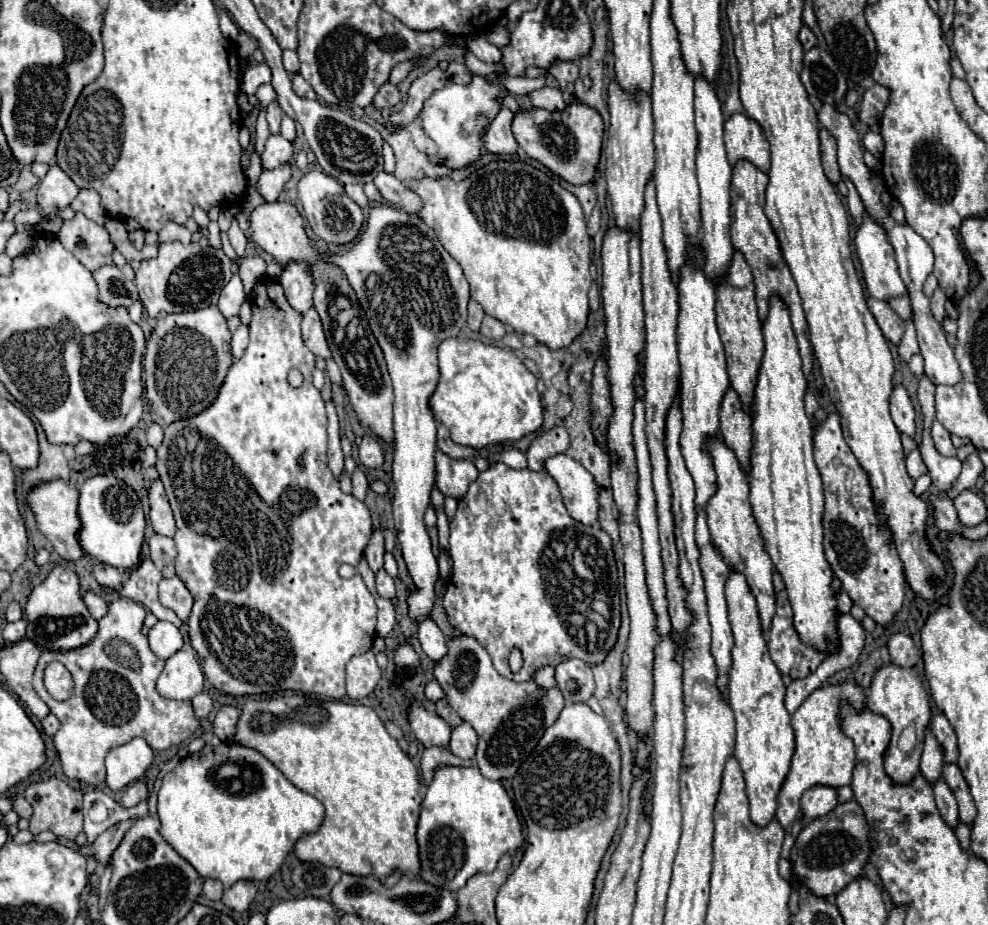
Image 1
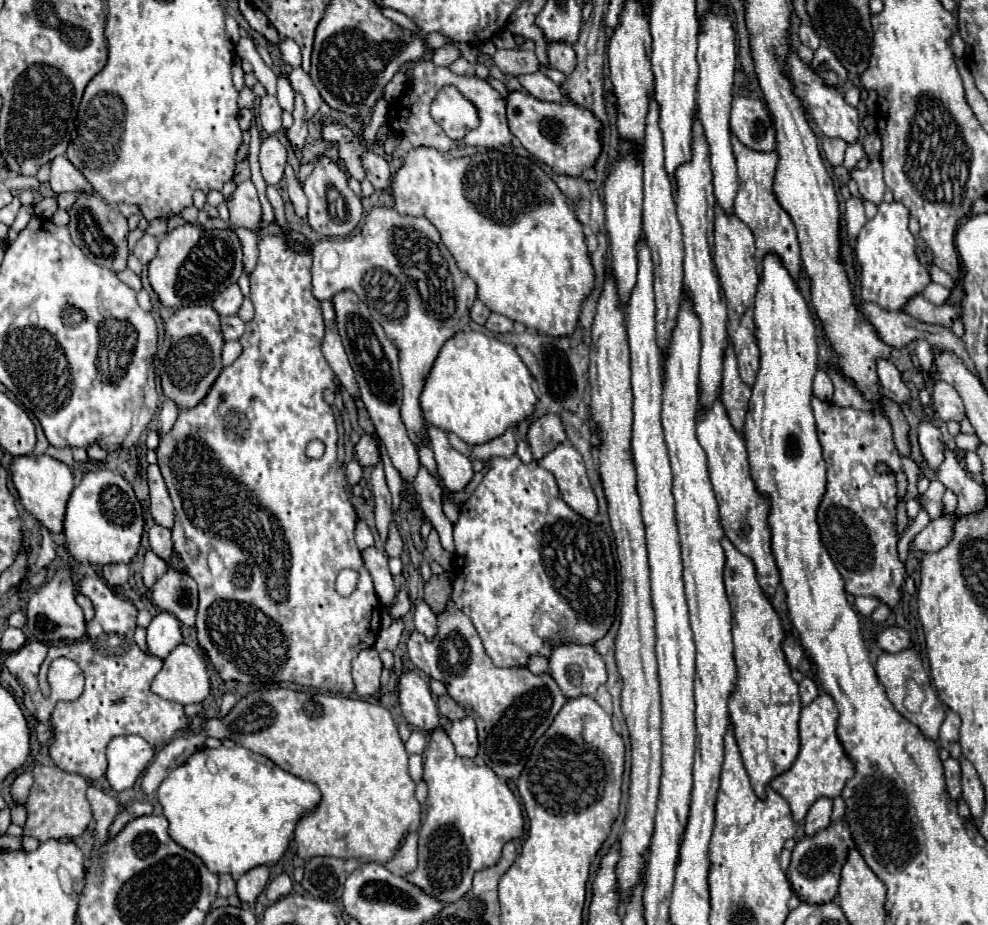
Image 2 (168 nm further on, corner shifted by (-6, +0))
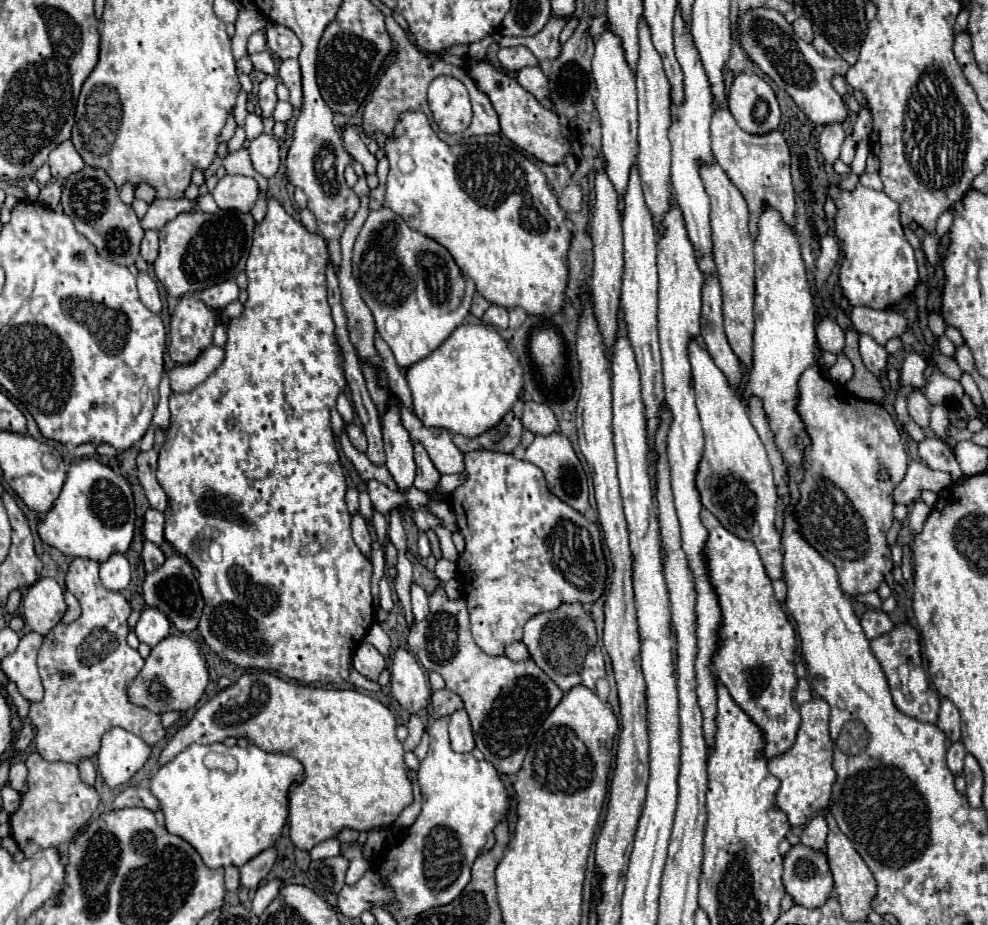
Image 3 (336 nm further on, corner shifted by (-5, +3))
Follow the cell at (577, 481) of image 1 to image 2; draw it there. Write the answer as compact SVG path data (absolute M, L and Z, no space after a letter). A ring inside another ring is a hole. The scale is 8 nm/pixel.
M562 442L552 452L544 454L538 464L554 474L562 500L574 512L592 520L598 506L584 470L584 460L578 450L574 450L570 442Z

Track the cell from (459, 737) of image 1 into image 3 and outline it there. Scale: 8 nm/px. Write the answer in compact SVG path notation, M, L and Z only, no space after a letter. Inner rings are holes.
M463 709L455 711L449 717L449 737L451 737L451 747L457 753L469 753L475 749L475 739L473 739L469 715Z

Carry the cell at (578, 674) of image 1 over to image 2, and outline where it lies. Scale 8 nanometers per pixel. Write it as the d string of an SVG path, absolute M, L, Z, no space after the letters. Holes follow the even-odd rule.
M560 644L552 650L550 676L566 698L596 696L600 684L606 682L604 658L592 644Z

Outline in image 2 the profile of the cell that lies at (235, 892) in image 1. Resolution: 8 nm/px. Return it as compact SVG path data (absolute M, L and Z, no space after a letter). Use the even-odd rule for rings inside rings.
M256 866L238 880L238 898L246 904L254 904L258 894L266 888L270 878L268 866Z

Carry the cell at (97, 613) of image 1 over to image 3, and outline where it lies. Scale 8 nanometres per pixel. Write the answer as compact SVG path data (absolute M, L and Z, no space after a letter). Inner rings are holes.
M65 591L65 603L67 603L67 613L63 617L63 623L71 623L81 615L81 605L79 605L77 597L73 597L71 591Z

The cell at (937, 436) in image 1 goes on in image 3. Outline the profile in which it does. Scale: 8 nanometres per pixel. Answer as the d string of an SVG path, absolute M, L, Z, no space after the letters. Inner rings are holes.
M927 437L923 443L919 443L919 457L923 461L927 461L927 465L931 469L937 471L945 471L951 475L951 483L957 481L965 481L965 473L961 473L961 467L957 465L955 453L949 449L949 445L945 445L943 441L935 439L935 437Z

